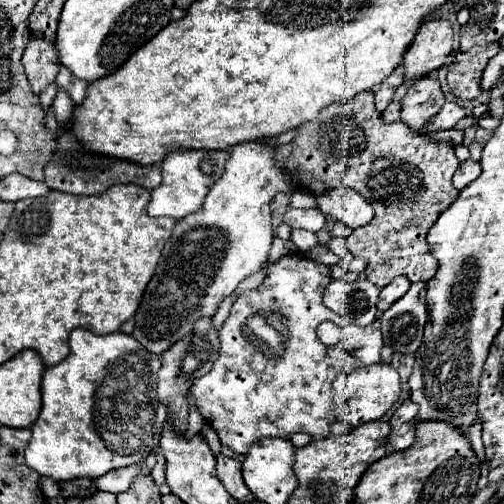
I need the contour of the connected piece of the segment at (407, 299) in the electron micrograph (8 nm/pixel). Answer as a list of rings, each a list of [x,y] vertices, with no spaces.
[[[413,283],[409,291],[381,315],[385,345],[401,353],[415,353],[419,349],[427,323],[425,293],[425,283]]]

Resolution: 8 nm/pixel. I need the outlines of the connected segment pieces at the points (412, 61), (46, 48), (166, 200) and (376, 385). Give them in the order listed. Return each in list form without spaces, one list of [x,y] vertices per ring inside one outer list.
[[[447,19],[425,21],[411,47],[403,55],[405,77],[411,79],[415,75],[427,75],[441,69],[453,51],[453,27]]]
[[[47,39],[29,41],[23,55],[23,67],[35,93],[41,93],[49,83],[55,81],[59,65],[61,65],[59,49],[55,47],[55,41],[51,43],[47,43]]]
[[[205,149],[173,151],[161,163],[163,183],[151,191],[151,201],[147,205],[147,213],[151,217],[181,219],[189,213],[199,211],[199,207],[203,207],[203,199],[207,197],[209,189],[223,175],[225,161],[227,161],[227,151],[205,151]]]
[[[377,363],[377,365],[357,369],[349,375],[339,375],[335,379],[333,389],[335,389],[333,403],[335,403],[337,417],[351,427],[357,427],[361,423],[381,419],[393,407],[393,403],[399,399],[401,393],[401,381],[397,369],[393,369],[387,363]]]

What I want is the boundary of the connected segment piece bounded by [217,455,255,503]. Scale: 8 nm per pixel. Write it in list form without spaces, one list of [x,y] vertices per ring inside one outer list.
[[[217,455],[217,477],[235,501],[239,501],[239,503],[255,501],[253,493],[247,489],[245,481],[241,477],[241,463],[239,461],[225,457],[225,455]]]

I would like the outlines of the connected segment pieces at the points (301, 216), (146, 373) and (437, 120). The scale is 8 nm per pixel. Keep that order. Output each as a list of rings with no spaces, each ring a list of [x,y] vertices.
[[[289,207],[289,211],[285,213],[285,223],[289,223],[291,227],[297,227],[297,229],[317,233],[323,227],[325,217],[319,209],[293,209],[293,207]]]
[[[75,329],[71,331],[69,347],[69,357],[59,365],[47,367],[43,373],[43,409],[31,427],[33,437],[25,449],[27,465],[39,475],[55,481],[69,481],[77,477],[97,479],[111,469],[145,461],[159,447],[161,429],[167,419],[165,407],[155,395],[157,371],[161,367],[159,357],[121,331],[99,337],[87,329]]]
[[[445,103],[443,109],[431,117],[427,123],[425,123],[425,129],[427,133],[437,133],[437,131],[445,131],[445,129],[451,129],[459,119],[463,119],[467,113],[461,105],[457,103]]]

